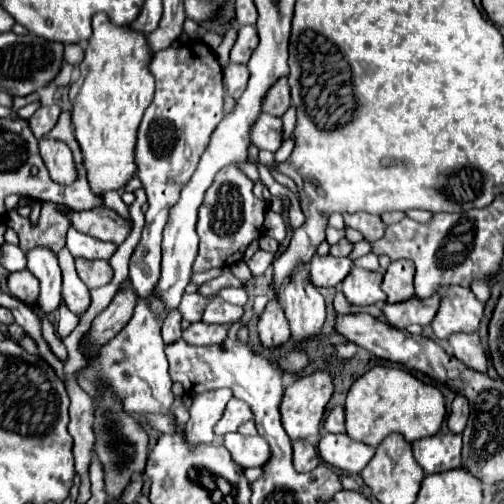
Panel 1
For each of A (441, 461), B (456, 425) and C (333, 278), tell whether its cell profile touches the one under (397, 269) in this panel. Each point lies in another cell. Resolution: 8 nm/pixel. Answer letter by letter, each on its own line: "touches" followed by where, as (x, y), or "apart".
A: apart
B: apart
C: apart

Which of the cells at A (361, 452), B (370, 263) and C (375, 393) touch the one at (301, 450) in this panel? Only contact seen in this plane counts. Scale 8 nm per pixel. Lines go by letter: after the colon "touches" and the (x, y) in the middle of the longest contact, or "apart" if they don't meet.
A: touches (318, 453)
B: apart
C: apart

